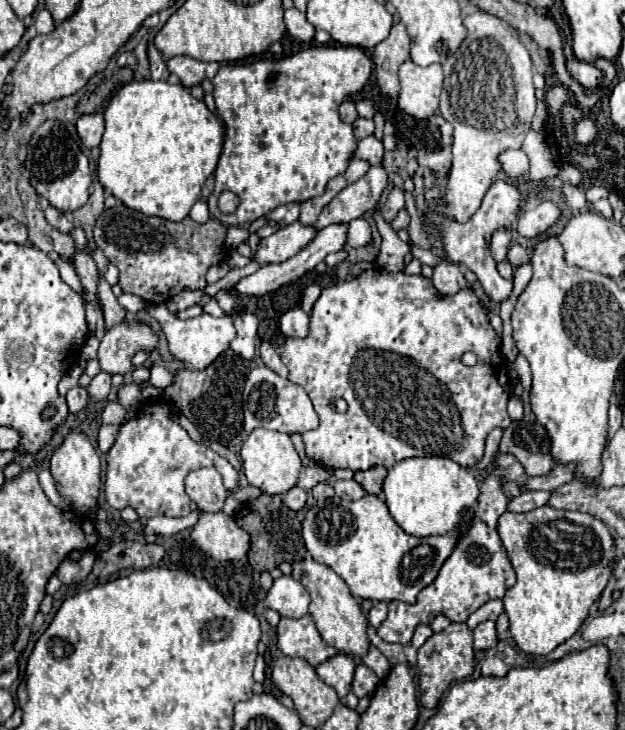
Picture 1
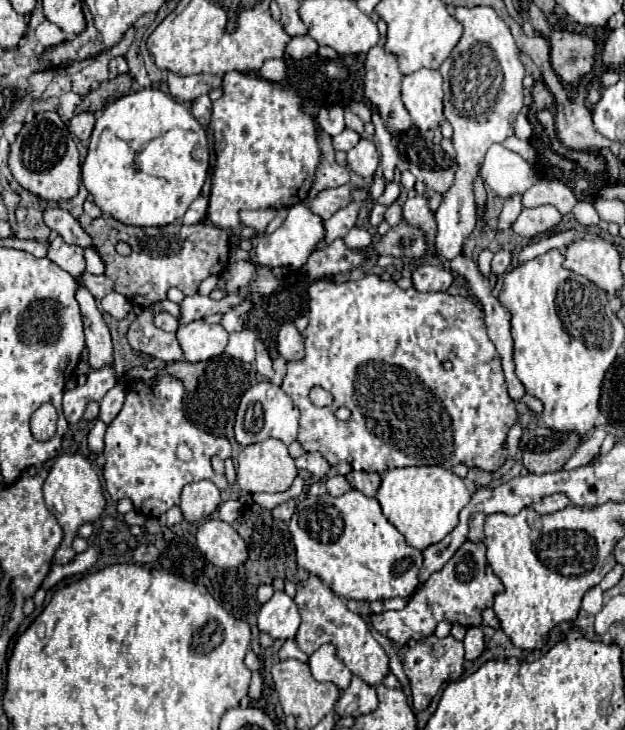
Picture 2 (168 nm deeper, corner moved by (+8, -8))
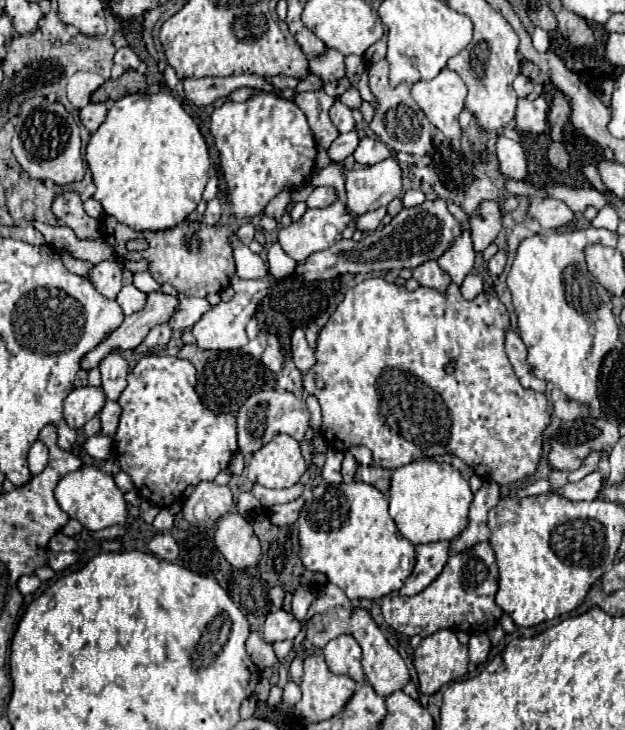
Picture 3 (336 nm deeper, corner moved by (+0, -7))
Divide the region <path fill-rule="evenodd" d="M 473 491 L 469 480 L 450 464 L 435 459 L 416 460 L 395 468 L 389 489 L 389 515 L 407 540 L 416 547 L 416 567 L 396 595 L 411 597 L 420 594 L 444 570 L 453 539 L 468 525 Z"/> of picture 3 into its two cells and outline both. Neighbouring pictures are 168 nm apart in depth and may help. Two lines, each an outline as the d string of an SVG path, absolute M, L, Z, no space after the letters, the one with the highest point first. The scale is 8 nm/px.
M435 459L410 462L395 468L391 476L389 515L414 546L456 539L468 525L472 500L469 480L450 464Z
M442 540L441 542L431 542L415 547L416 567L413 568L412 575L404 583L404 587L396 592L396 595L400 597L420 594L424 588L438 578L438 575L446 567L448 559L450 559L452 541Z

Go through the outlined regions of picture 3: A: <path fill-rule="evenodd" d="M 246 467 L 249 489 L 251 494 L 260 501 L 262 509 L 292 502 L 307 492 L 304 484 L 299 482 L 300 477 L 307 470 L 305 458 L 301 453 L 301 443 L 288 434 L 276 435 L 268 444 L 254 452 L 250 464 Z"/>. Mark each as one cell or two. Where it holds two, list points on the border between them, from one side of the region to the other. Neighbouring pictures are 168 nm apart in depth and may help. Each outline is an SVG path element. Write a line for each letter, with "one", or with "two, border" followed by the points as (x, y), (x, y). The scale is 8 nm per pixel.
A: two, border (298, 482), (281, 488), (266, 487), (257, 483), (250, 486)

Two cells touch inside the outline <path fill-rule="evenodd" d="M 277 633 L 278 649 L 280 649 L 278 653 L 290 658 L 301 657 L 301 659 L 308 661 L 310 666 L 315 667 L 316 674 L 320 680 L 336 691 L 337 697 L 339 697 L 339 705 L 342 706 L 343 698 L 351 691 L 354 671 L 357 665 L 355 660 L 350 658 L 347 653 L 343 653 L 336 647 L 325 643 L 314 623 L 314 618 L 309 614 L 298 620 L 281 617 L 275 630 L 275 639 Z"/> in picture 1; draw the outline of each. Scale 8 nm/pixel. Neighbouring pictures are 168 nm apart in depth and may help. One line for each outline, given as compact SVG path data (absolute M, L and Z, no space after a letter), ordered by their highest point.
M309 614L298 620L281 617L275 630L275 639L277 633L280 655L301 657L312 667L318 667L324 661L343 653L323 641L314 618Z
M339 653L315 667L320 680L336 691L340 706L343 704L343 698L351 691L356 665L355 660L347 653Z

